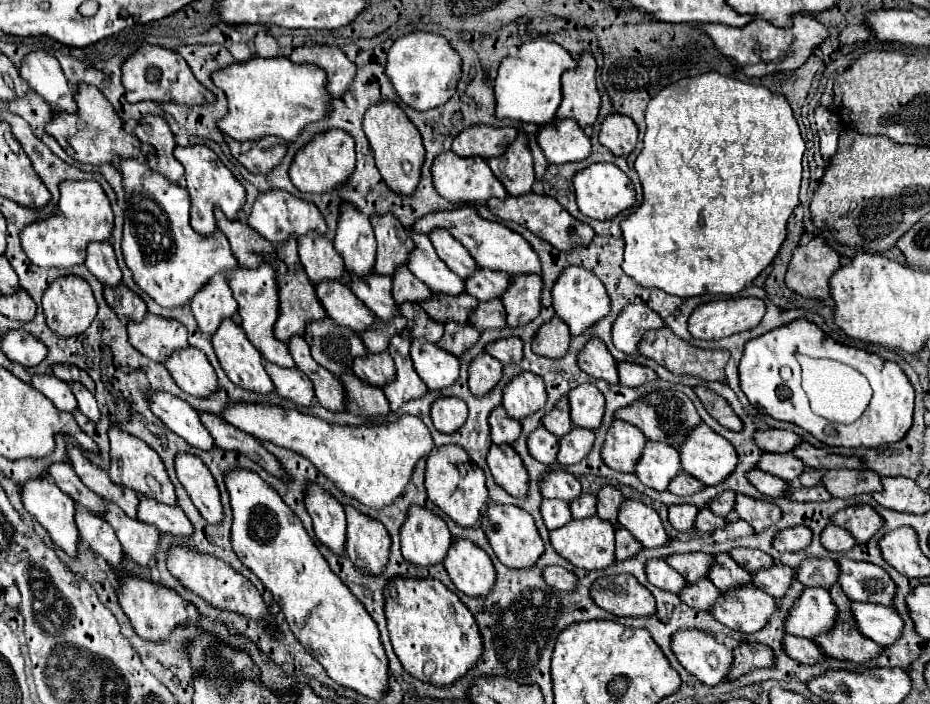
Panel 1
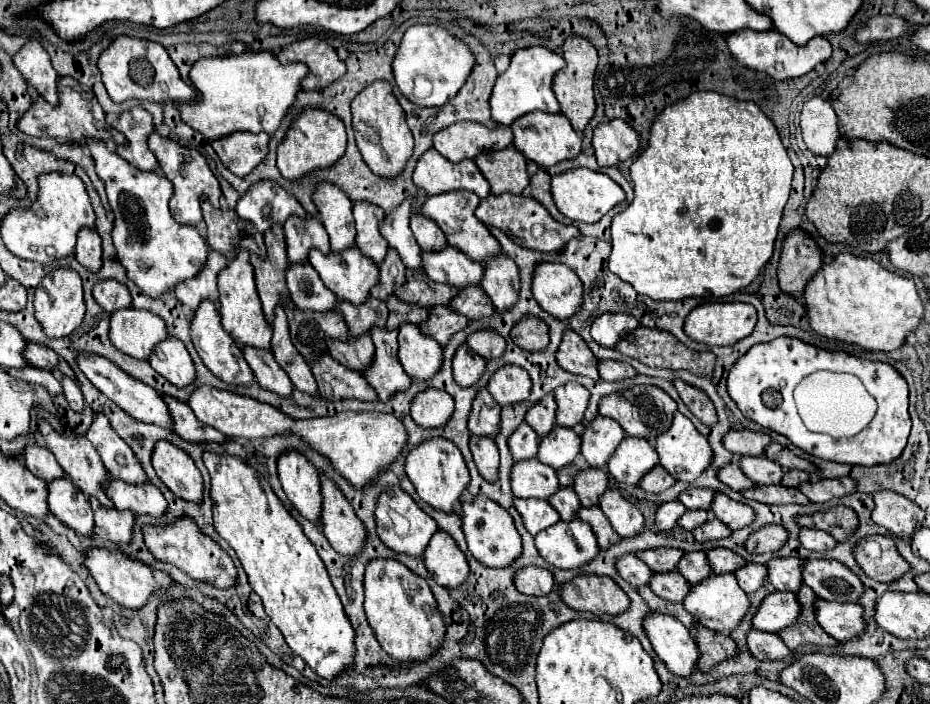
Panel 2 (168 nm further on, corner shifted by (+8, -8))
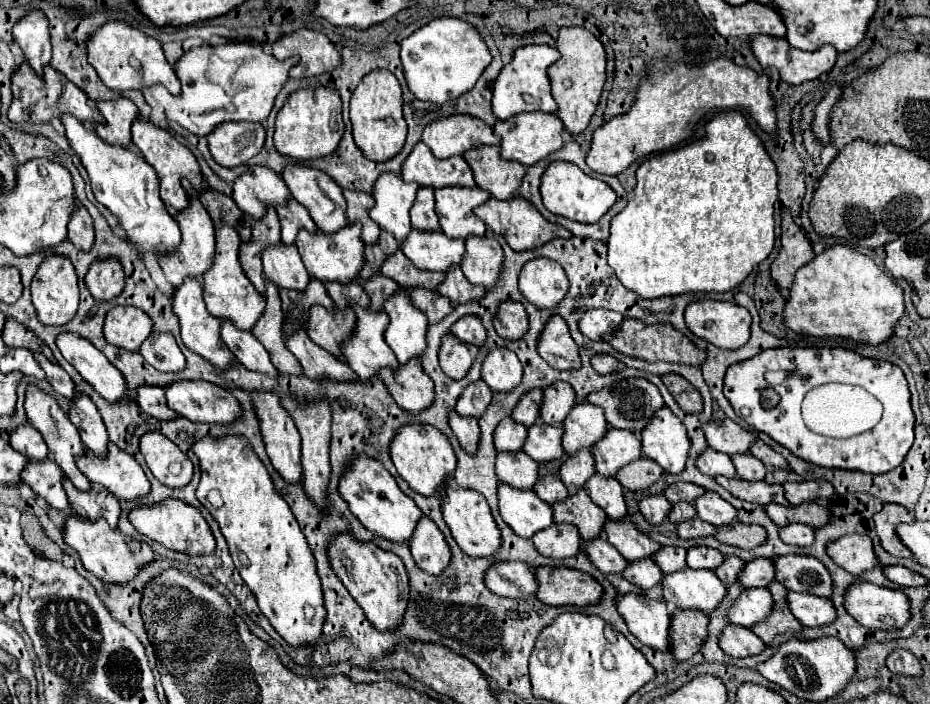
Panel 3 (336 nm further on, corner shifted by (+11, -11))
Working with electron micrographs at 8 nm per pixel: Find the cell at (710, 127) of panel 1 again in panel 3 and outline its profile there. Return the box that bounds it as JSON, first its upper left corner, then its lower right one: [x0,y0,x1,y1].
[608,111,778,299]

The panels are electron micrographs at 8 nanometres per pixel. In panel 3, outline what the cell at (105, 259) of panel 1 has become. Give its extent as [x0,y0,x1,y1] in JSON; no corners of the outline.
[68,201,94,251]

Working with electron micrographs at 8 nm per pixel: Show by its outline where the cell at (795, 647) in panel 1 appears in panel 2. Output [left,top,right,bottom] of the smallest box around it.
[747,630,793,660]

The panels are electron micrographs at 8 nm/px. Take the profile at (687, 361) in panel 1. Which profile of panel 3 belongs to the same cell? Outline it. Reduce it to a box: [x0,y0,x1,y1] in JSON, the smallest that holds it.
[604,317,706,365]

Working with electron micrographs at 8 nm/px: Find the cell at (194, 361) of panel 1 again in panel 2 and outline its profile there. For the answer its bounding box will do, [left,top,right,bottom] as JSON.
[149,336,195,388]

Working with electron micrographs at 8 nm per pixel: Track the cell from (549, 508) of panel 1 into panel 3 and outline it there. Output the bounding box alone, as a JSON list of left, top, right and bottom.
[498,483,554,539]

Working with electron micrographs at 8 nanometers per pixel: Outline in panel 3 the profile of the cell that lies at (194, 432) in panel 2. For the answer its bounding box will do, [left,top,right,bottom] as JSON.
[136,385,176,421]

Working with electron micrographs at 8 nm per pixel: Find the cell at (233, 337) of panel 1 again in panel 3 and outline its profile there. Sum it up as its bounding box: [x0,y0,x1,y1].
[172,277,234,365]

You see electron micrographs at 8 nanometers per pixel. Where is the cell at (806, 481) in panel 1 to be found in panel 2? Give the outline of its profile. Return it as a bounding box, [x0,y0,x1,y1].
[781,470,809,488]

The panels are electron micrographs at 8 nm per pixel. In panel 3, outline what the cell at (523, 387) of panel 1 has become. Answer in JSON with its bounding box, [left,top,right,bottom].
[482,349,522,391]

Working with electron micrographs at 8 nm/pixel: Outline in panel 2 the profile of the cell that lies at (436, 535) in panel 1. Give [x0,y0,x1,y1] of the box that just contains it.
[375,488,437,558]

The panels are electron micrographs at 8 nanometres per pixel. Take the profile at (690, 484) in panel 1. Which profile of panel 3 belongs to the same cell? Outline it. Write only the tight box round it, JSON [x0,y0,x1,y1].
[616,457,662,491]

